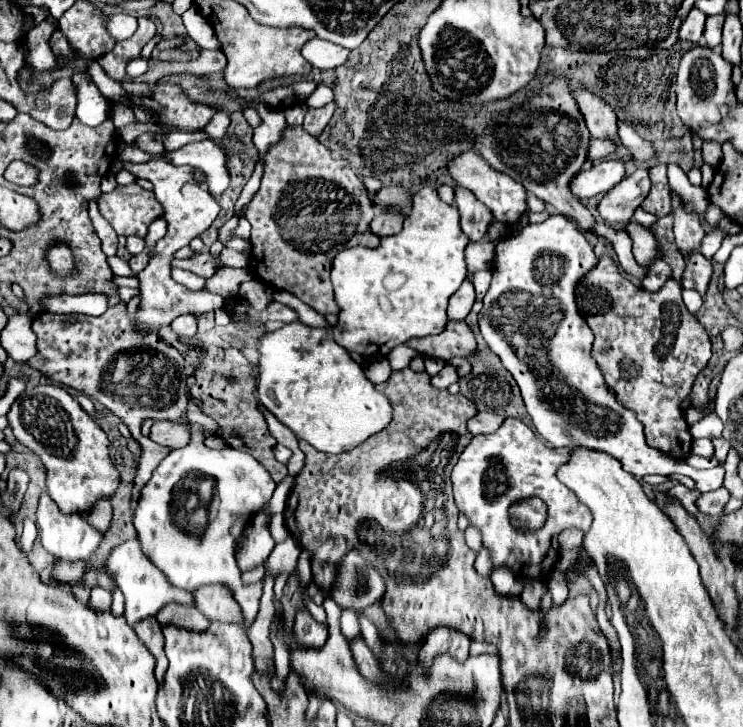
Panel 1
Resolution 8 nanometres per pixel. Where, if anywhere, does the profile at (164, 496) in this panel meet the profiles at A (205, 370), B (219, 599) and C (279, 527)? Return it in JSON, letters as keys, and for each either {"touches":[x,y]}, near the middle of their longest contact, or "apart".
{"A":{"touches":[257,460]},"B":{"touches":[231,594]},"C":{"touches":[284,539]}}

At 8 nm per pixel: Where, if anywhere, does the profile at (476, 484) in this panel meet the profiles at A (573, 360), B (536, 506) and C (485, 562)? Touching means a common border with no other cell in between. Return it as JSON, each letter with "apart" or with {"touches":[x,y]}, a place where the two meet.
{"A":{"touches":[544,440]},"B":{"touches":[524,498]},"C":{"touches":[490,553]}}

